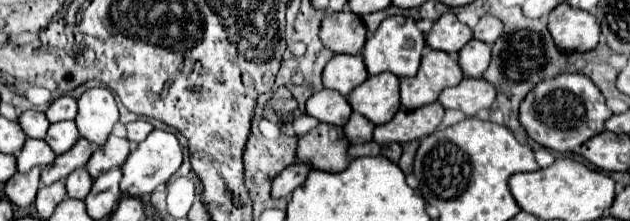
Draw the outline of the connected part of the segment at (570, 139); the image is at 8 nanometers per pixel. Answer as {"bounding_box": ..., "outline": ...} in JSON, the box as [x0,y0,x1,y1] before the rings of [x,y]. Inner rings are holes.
{"bounding_box":[519,73,613,151],"outline":[[[565,73],[563,77],[553,77],[551,81],[543,81],[537,85],[523,101],[519,109],[519,121],[529,133],[531,139],[541,143],[543,147],[555,151],[579,151],[579,147],[605,129],[605,121],[613,115],[607,107],[605,97],[581,73]]]}

